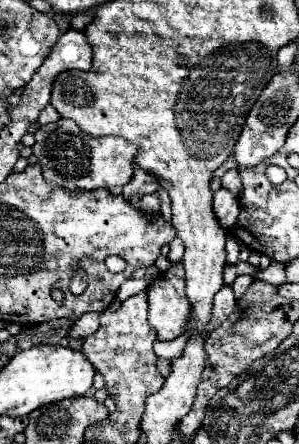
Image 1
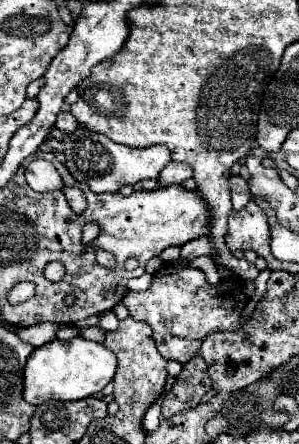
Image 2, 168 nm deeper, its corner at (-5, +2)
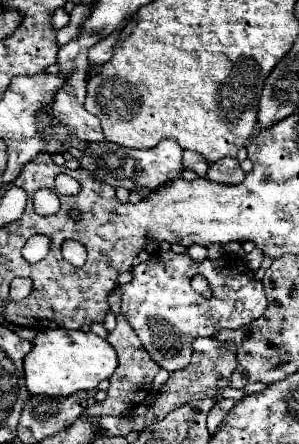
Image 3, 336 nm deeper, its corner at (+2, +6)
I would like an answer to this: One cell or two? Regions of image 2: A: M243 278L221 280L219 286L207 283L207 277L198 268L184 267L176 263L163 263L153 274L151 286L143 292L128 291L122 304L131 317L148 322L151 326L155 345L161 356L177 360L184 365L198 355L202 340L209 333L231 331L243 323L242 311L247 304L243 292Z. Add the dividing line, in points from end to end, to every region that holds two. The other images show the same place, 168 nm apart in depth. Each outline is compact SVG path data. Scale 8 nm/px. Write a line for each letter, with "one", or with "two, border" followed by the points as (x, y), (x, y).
A: one

